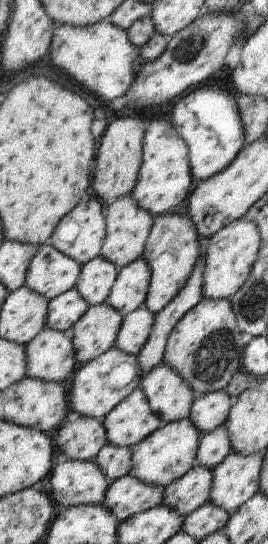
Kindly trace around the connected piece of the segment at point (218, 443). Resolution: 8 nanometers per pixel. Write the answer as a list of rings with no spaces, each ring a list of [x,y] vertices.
[[[226,427],[201,433],[197,448],[196,464],[210,469],[216,468],[232,452],[231,440]]]

